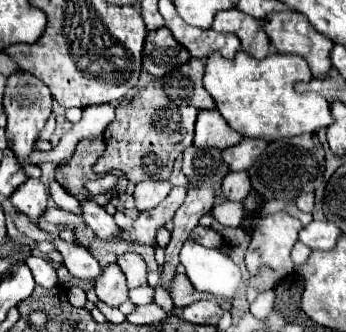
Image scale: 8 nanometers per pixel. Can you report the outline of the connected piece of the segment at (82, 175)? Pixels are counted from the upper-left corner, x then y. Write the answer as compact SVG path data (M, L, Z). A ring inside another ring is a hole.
M87 137L81 139L75 147L75 153L57 165L55 169L55 179L61 183L61 187L65 191L69 191L73 197L77 197L79 201L87 201L93 199L99 205L105 205L113 195L111 193L103 193L103 195L89 195L87 189L83 187L83 183L87 179L97 179L99 175L93 173L93 163L101 157L101 153L105 151L105 141L101 137Z

